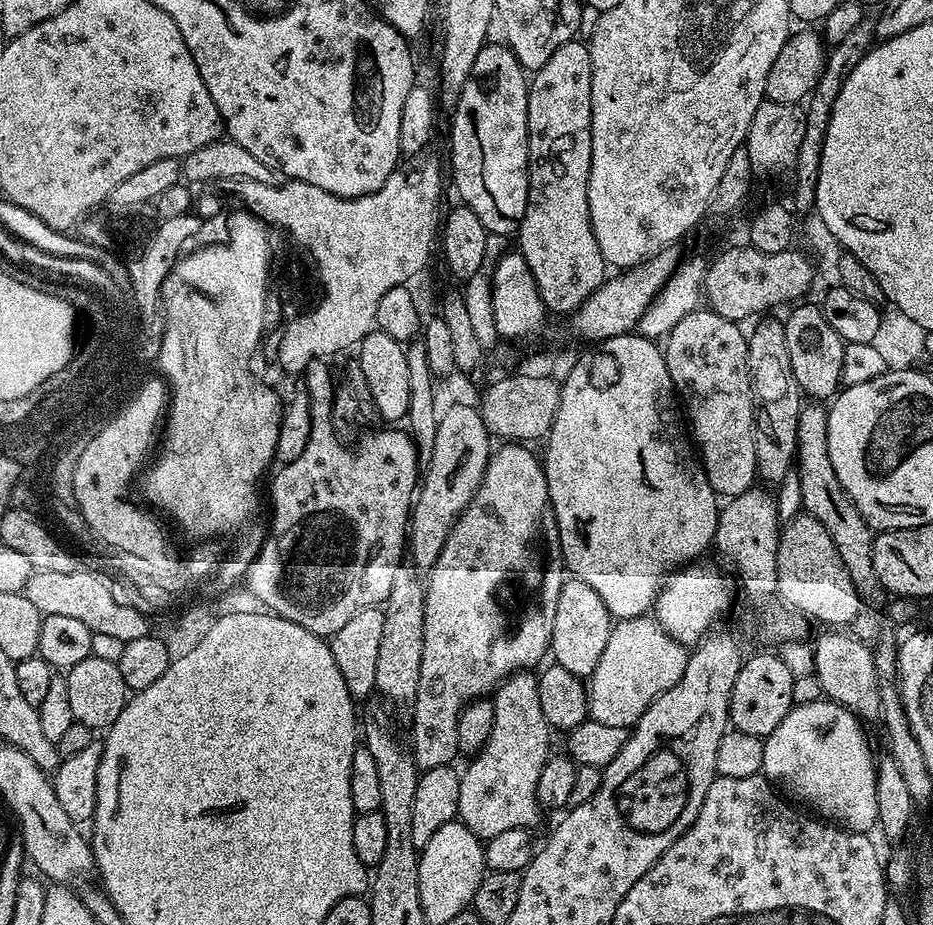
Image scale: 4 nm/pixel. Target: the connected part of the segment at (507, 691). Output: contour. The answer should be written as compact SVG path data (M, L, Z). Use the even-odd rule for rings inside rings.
M525 670L515 673L508 677L507 680L501 683L500 687L496 689L494 693L493 714L494 722L493 728L490 732L490 736L486 738L485 744L482 746L476 755L473 755L467 762L468 769L463 769L460 785L458 786L458 818L464 823L472 832L475 832L477 836L481 838L487 838L494 834L502 834L502 830L507 828L518 828L521 826L533 826L540 820L540 812L542 813L542 805L540 799L536 797L538 794L538 778L542 778L542 766L546 766L548 757L550 755L550 749L548 749L548 743L551 742L553 733L550 731L550 726L546 722L546 714L542 714L542 702L538 698L538 690L536 689L538 680L531 671Z

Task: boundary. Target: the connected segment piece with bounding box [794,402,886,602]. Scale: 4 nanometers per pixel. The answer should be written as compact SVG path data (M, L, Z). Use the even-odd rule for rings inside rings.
M820 402L805 403L798 414L794 468L800 473L803 511L807 515L818 518L818 522L826 526L830 538L834 538L838 558L842 558L842 566L846 566L850 574L850 582L854 582L854 590L858 590L861 601L885 599L886 593L882 582L878 582L878 574L874 574L872 549L874 529L862 518L854 502L846 494L846 490L842 490L842 482L838 482L838 476L834 474L834 466L830 466L829 450L826 446L827 421L828 408Z

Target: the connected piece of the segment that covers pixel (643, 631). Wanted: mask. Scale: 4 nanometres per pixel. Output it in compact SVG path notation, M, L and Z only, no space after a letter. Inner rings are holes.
M645 614L616 620L610 630L610 638L606 638L606 650L602 650L602 658L598 658L598 666L594 666L590 679L587 681L589 717L602 726L622 726L631 729L642 718L642 714L660 697L670 690L682 678L682 670L686 670L689 649L678 643L657 622L655 615Z

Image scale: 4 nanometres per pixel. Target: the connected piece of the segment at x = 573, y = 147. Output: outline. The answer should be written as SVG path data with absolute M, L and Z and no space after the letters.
M577 38L558 46L554 54L550 54L546 66L542 66L531 77L528 86L528 201L526 214L520 223L518 233L518 250L526 258L526 266L530 266L530 274L534 274L534 282L538 286L538 294L542 298L545 309L549 313L565 312L571 314L578 311L582 302L598 290L598 286L606 279L606 265L602 258L602 250L598 250L598 238L594 238L594 230L590 222L590 202L588 201L588 183L590 182L590 166L592 165L592 63L590 50L583 39Z

